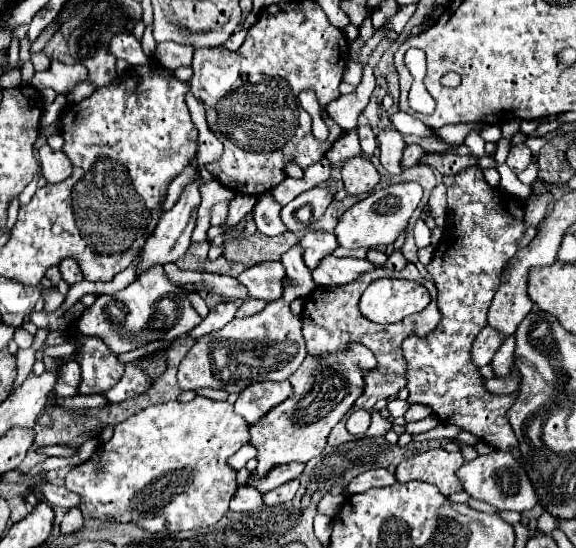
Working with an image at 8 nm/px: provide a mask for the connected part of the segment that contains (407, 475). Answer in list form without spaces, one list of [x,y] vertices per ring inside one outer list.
[[[433,449],[401,461],[397,465],[395,479],[399,483],[425,481],[437,485],[441,495],[449,497],[451,493],[461,491],[461,483],[455,477],[455,473],[463,463],[465,461],[461,453],[447,453],[445,449]]]

